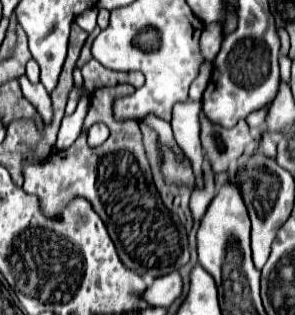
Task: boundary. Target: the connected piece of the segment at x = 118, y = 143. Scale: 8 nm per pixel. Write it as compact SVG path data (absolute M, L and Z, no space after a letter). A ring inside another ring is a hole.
M116 84L110 88L94 90L82 136L68 150L56 152L44 164L26 164L24 192L34 194L40 200L42 214L52 220L60 218L64 206L68 206L72 198L86 198L92 208L96 208L96 214L100 214L100 218L106 222L108 234L116 244L122 264L140 274L146 282L152 282L154 278L180 270L184 264L188 264L190 254L188 246L184 244L184 226L180 224L178 216L174 216L162 204L154 188L138 122L116 122L116 116L112 114L112 102L120 96L132 94L132 90L136 90L132 84ZM96 122L104 122L110 128L110 136L102 146L90 148L86 144L86 128Z

